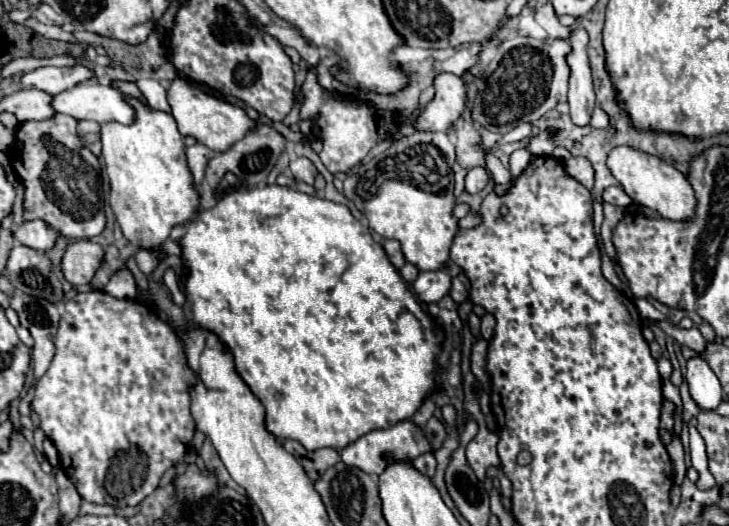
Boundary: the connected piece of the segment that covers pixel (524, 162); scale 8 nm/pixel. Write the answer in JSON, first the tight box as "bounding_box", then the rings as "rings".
{"bounding_box":[511,149,529,177],"rings":[[[519,149],[519,151],[515,151],[513,155],[511,155],[511,173],[515,175],[515,177],[519,177],[523,171],[525,171],[525,167],[529,165],[529,151],[527,149]]]}

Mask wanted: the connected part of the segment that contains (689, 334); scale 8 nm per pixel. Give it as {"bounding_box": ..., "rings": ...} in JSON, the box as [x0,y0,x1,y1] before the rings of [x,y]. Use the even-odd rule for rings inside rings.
{"bounding_box":[653,321,707,353],"rings":[[[653,321],[657,327],[661,327],[669,337],[673,337],[679,345],[687,345],[687,347],[697,351],[697,353],[703,353],[705,351],[705,345],[707,341],[703,339],[703,335],[699,333],[697,327],[691,327],[691,329],[681,329],[681,327],[675,327],[675,325],[669,325],[665,321]]]}

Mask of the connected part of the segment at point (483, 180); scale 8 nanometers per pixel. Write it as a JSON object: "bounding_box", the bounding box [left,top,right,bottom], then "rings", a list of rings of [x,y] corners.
{"bounding_box":[465,167,489,193],"rings":[[[473,167],[469,175],[465,177],[465,191],[467,193],[479,193],[489,183],[489,173],[485,167]]]}

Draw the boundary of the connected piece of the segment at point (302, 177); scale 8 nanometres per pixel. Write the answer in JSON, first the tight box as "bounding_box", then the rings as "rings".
{"bounding_box":[289,157,319,185],"rings":[[[297,157],[295,161],[289,163],[289,167],[291,167],[293,177],[295,177],[297,181],[305,181],[305,183],[309,183],[309,185],[313,185],[315,175],[319,173],[317,167],[315,167],[307,157]]]}

